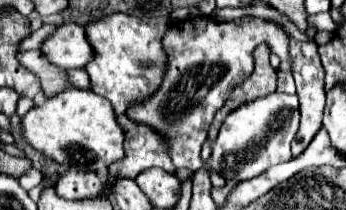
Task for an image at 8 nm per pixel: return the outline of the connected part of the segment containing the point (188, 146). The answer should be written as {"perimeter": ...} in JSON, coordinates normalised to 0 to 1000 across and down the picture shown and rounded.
{"perimeter":[[[578,76],[497,114],[468,190],[491,295],[468,410],[428,495],[405,495],[405,514],[382,514],[382,533],[364,543],[382,552],[382,571],[416,571],[445,610],[462,610],[468,629],[497,629],[497,771],[509,800],[543,800],[564,824],[595,795],[610,833],[613,800],[584,771],[578,729],[618,543],[659,476],[665,438],[728,352],[728,257],[740,219],[757,200],[783,205],[786,181],[789,248],[812,281],[806,333],[841,338],[827,157],[757,95],[694,86],[676,105],[624,105],[607,76]]]}

